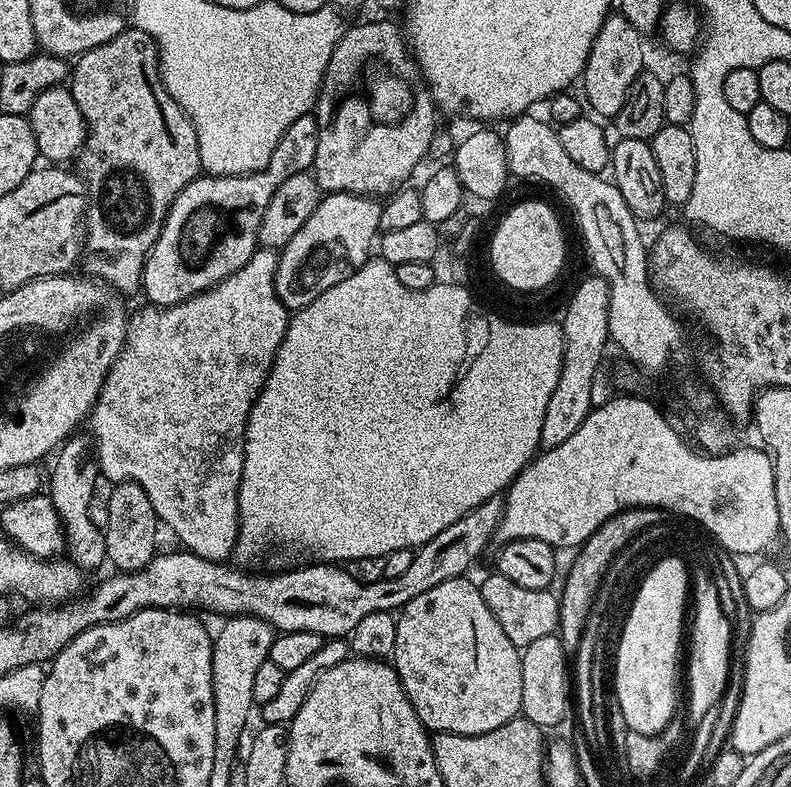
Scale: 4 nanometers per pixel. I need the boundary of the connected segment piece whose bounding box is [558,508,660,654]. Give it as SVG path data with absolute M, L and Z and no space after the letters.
M628 508L624 512L616 512L609 520L602 522L602 526L598 526L598 530L594 530L594 534L590 534L587 542L581 544L573 555L577 556L573 558L572 565L564 576L564 589L559 589L558 592L560 598L558 635L565 652L579 653L580 640L584 632L584 616L587 615L592 594L596 590L596 584L599 584L600 576L604 573L604 567L607 567L608 560L616 549L620 548L620 544L624 544L624 540L632 536L632 532L640 532L640 528L644 528L644 524L652 524L652 520L660 520L660 516L649 508Z

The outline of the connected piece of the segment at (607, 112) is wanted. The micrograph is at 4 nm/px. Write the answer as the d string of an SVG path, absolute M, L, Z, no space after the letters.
M609 14L602 22L582 73L583 99L587 107L589 104L597 112L593 112L597 117L615 118L622 110L634 82L646 68L644 40L642 33L630 26L630 22L626 22L622 15Z

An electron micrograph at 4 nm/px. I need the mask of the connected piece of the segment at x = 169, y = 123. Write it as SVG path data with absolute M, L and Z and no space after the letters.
M135 26L125 27L110 42L94 46L75 57L70 91L88 127L88 137L78 153L78 175L90 197L82 221L86 248L104 256L99 275L103 283L121 294L141 291L144 263L164 225L166 214L186 185L201 175L198 138L190 118L170 98L160 77L160 52L154 38Z

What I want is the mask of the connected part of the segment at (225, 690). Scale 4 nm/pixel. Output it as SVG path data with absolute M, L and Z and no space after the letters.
M229 616L220 629L215 629L212 641L212 693L214 694L214 730L217 734L231 728L230 738L236 742L248 724L248 715L256 704L254 698L254 678L258 666L262 666L272 648L274 629L271 624L259 620L257 616Z

